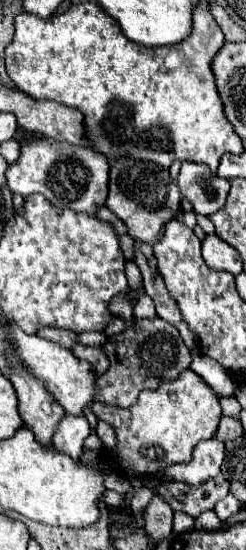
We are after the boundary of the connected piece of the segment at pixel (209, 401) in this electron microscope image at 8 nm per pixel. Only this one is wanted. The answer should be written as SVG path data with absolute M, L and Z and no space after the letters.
M185 370L175 382L165 382L159 390L143 390L139 402L133 406L133 414L127 408L115 408L107 404L93 404L97 418L105 420L117 436L115 452L109 450L105 456L121 476L127 476L129 470L145 476L155 474L163 466L175 462L189 462L193 448L209 440L221 420L221 406L217 394L191 370Z

